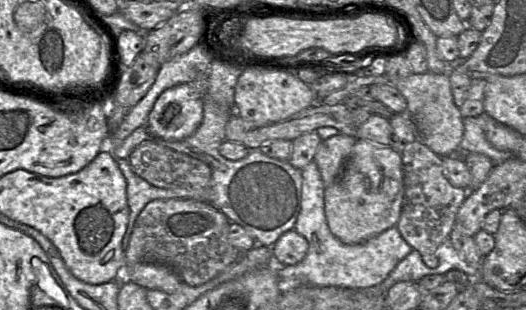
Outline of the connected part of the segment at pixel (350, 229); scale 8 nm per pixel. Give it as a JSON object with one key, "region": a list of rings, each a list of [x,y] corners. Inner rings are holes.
{"region":[[[357,139],[336,181],[324,190],[324,209],[331,233],[344,244],[362,243],[396,226],[403,206],[401,153],[391,146]]]}

